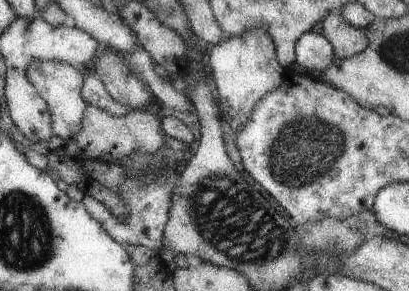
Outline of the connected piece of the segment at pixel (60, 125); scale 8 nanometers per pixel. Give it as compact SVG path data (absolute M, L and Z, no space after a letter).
M34 60L26 68L25 78L36 90L39 99L47 105L51 115L51 132L60 139L74 141L81 129L81 119L87 103L80 95L83 84L80 74L70 64L54 60Z

